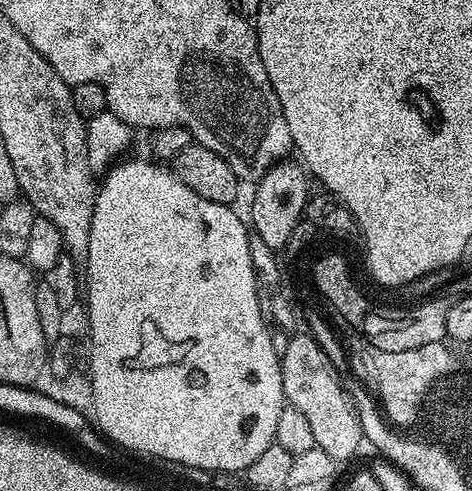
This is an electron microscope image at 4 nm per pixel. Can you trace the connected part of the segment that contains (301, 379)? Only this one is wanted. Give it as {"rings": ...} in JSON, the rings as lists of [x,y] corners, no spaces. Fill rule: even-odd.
{"rings":[[[307,331],[290,336],[286,354],[280,356],[280,369],[285,401],[306,414],[314,430],[316,447],[326,450],[338,462],[350,459],[359,450],[360,443],[365,443],[366,428],[349,389],[340,381],[341,369],[333,366],[332,359]]]}

